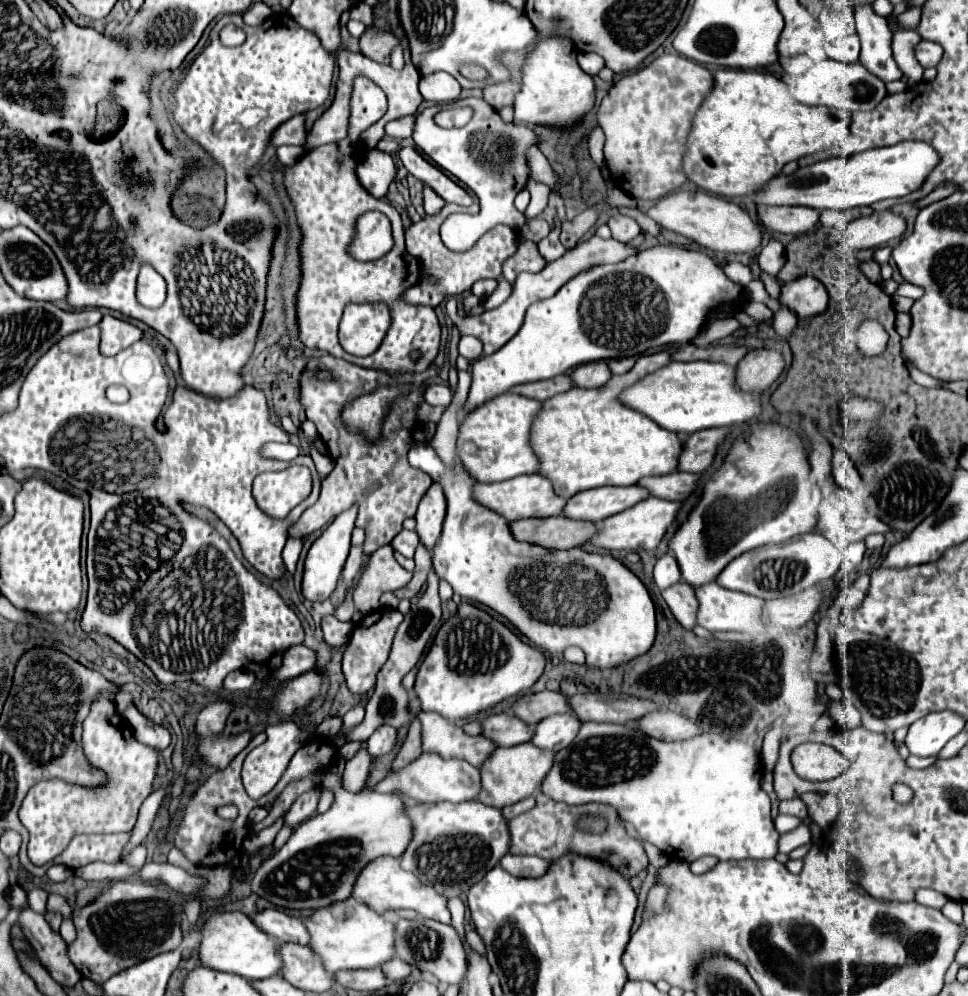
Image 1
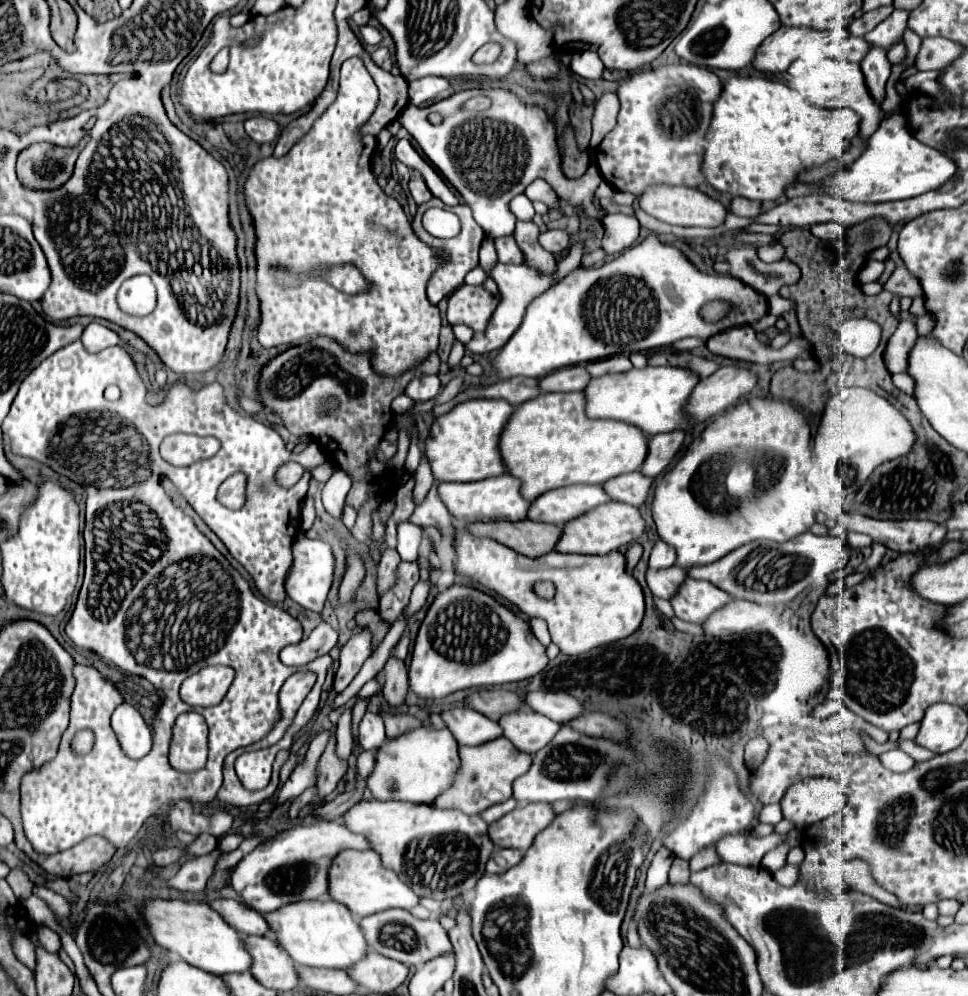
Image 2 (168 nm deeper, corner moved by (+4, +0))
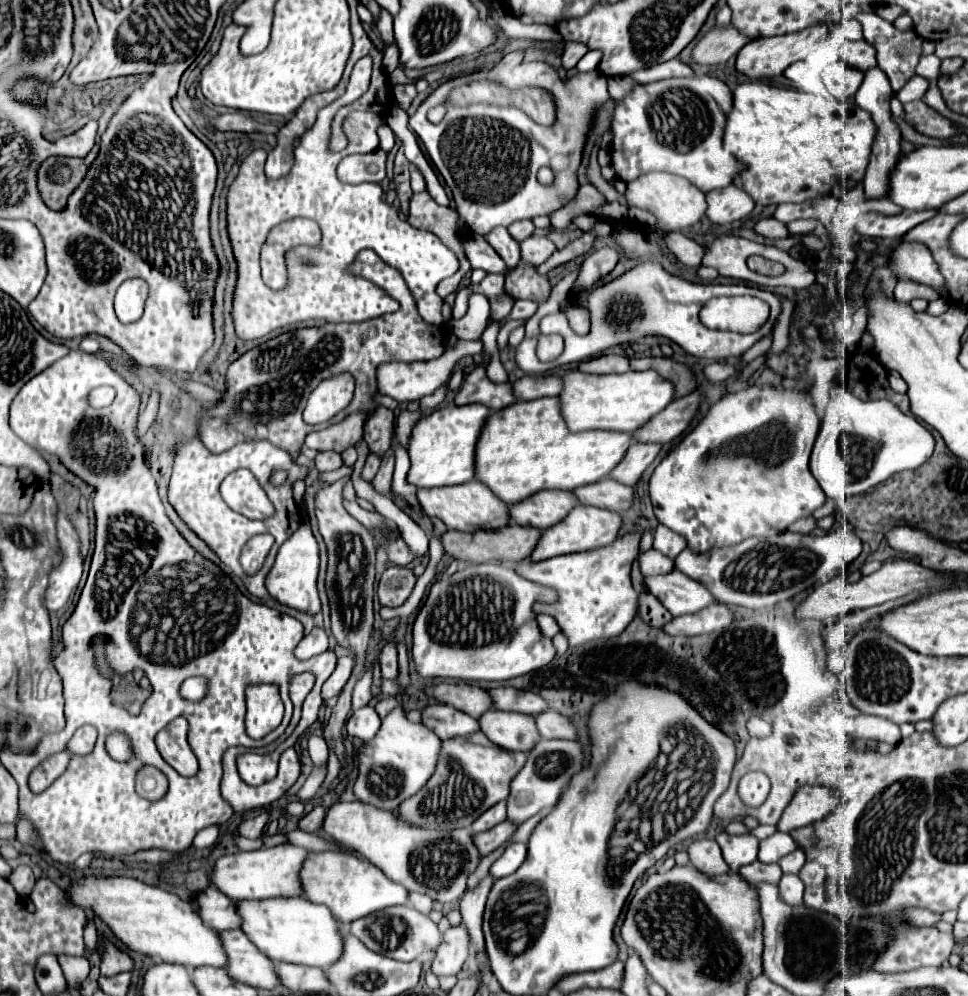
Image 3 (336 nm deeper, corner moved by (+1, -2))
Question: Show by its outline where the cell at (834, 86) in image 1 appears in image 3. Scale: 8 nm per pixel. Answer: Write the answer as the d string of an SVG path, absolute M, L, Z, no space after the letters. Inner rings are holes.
M838 62L826 76L824 86L836 100L852 100L864 78L862 70L856 70L844 62Z

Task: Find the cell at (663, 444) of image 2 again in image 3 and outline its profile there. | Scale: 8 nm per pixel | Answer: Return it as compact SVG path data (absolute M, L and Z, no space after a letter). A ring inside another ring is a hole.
M634 442L628 448L628 454L624 456L624 460L612 470L610 478L634 486L640 476L646 472L646 468L658 458L658 454L662 452L662 444L646 444L646 442Z

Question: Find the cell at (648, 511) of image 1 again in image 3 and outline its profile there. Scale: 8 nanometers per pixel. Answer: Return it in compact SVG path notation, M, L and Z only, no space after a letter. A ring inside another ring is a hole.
M576 506L576 510L572 510L572 514L568 514L568 518L564 518L564 522L558 522L556 526L542 532L542 538L532 552L532 560L540 562L540 560L554 558L554 556L562 556L562 554L586 552L586 550L596 550L596 548L608 546L618 538L622 524L624 524L622 516L612 510L604 510L604 508L596 508L596 506Z

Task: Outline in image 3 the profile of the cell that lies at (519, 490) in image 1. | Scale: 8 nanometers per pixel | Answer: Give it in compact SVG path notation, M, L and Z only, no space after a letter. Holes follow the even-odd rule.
M472 480L458 486L448 486L448 488L420 488L418 500L422 504L422 510L428 516L438 516L450 530L474 532L478 528L502 528L510 524L508 504L496 498L492 490L484 486L480 480Z

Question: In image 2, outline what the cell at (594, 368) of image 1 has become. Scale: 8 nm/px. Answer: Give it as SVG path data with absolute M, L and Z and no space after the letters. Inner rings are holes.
M569 366L539 380L539 388L543 392L577 392L583 390L589 382L589 374L583 366Z

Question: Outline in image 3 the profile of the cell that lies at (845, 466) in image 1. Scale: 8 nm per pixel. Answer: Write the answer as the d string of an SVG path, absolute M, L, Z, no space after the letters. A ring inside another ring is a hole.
M838 386L836 392L832 394L822 424L820 432L810 456L810 472L818 480L820 488L828 498L846 498L854 494L862 494L868 488L884 482L896 472L904 470L914 470L922 466L934 452L934 436L926 426L922 426L914 416L908 416L898 410L890 400L860 400L852 396L852 392L846 386Z

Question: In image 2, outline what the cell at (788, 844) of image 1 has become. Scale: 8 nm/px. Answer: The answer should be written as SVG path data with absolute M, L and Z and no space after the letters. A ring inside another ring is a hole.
M735 834L723 836L715 846L719 856L725 862L741 864L741 866L759 866L761 858L781 844L783 834L769 834L769 836L749 836L749 834Z

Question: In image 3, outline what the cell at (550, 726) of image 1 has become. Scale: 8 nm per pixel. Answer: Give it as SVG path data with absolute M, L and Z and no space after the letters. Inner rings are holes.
M488 710L488 714L480 716L480 730L504 750L530 752L536 740L540 740L536 720L518 712Z

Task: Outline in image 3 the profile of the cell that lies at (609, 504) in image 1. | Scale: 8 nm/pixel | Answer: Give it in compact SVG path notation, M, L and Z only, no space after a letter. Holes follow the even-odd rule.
M540 490L524 502L510 506L510 516L520 526L534 526L540 530L552 528L556 522L564 520L570 510L578 506L578 498L566 490Z

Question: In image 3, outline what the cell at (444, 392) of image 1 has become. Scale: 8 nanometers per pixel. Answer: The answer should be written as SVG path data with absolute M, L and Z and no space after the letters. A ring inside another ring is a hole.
M460 340L456 344L454 350L446 350L440 358L436 360L428 360L428 362L390 362L390 364L384 364L378 368L378 390L380 394L386 394L390 398L394 398L396 402L412 402L412 400L420 400L428 394L434 394L446 380L448 376L452 374L456 362L464 356L474 356L474 354L480 354L482 350L482 342L470 342L470 340Z

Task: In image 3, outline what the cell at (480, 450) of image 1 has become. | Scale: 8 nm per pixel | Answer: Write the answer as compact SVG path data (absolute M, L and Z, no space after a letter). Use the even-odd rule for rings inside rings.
M480 404L468 406L444 406L436 408L432 414L424 416L416 422L410 440L410 472L408 482L418 488L434 488L434 486L452 486L466 484L476 478L476 442L480 438L480 430L488 420L490 410Z

